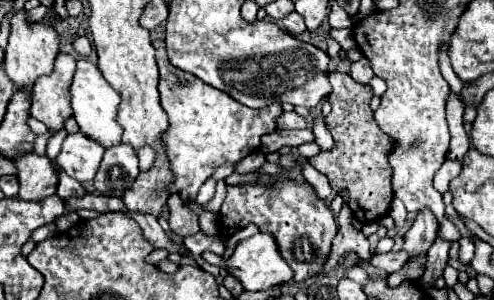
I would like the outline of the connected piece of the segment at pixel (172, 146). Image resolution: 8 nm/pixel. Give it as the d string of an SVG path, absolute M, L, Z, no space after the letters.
M153 42L157 66L159 66L159 94L161 106L169 116L169 128L161 134L161 142L165 144L165 156L169 160L169 170L173 174L173 182L169 192L177 192L187 204L195 202L195 196L201 184L213 176L213 172L225 162L239 162L247 154L259 150L261 136L273 132L273 120L281 114L281 104L273 102L265 108L253 110L229 94L173 68L167 58L165 42Z

